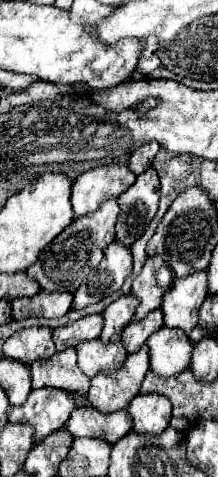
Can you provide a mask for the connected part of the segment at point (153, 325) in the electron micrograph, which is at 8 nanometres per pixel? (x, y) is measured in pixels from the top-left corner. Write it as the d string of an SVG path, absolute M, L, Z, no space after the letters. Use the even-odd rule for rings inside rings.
M151 311L143 321L131 321L123 333L121 333L121 343L127 349L127 353L139 351L145 341L163 327L163 313L161 311Z

